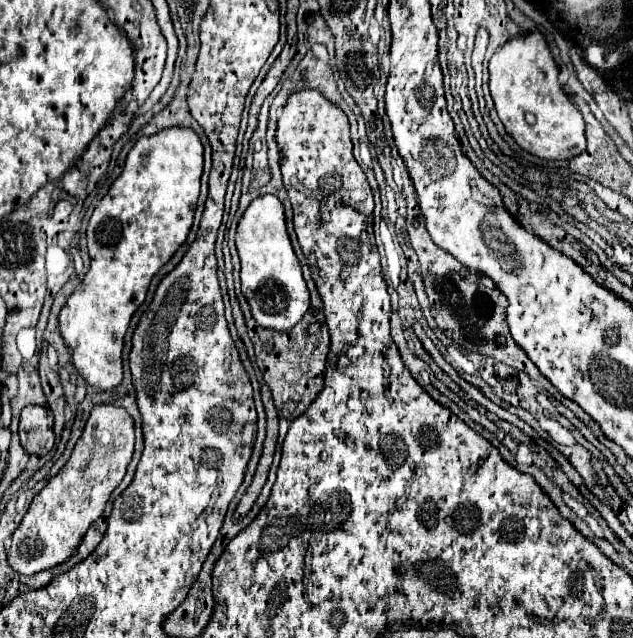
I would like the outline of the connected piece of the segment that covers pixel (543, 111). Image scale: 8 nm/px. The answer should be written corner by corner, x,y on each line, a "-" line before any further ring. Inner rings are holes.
541,32
515,36
489,60
489,88
495,102
495,110
507,130
507,134
519,144
521,150
545,158
545,160
569,160
585,152
585,122
575,102
565,94
559,80
559,68
551,56
547,40

